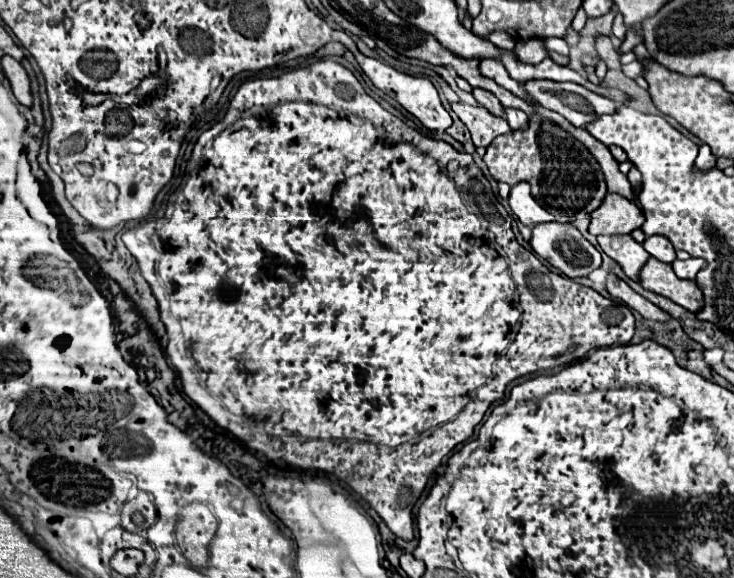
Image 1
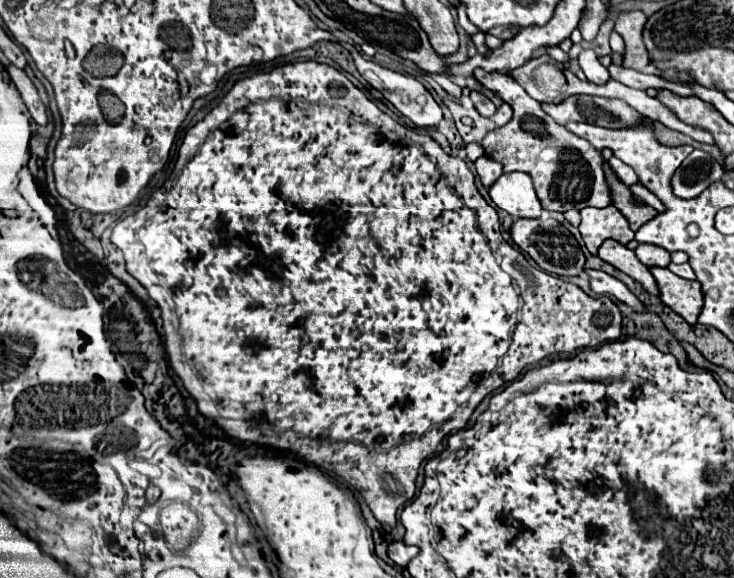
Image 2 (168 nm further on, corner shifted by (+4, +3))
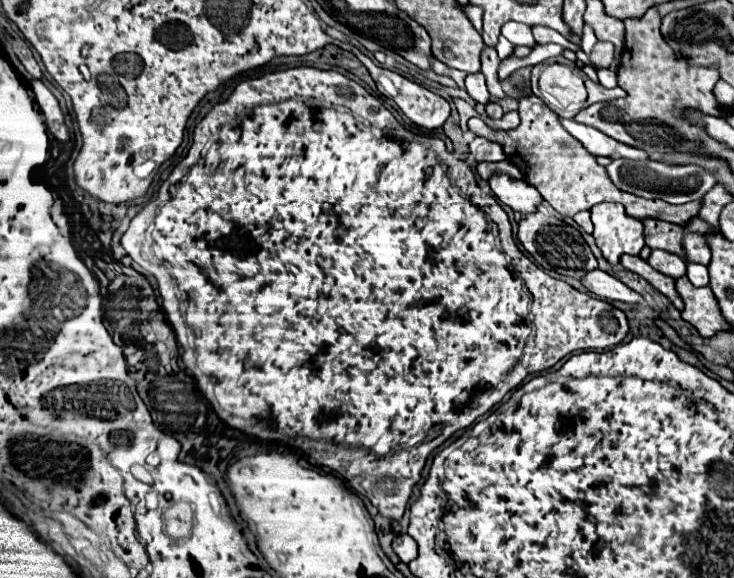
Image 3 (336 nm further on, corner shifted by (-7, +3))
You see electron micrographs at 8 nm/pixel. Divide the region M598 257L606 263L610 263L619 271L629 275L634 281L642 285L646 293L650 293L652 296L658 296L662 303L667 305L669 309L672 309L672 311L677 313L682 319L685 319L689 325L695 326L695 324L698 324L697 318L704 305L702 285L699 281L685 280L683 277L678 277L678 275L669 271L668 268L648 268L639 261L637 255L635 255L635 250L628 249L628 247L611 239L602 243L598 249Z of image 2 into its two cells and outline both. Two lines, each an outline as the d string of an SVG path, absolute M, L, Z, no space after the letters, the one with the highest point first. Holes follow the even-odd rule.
M609 239L603 242L598 249L598 257L629 275L634 281L642 285L646 293L650 293L652 296L660 296L655 277L651 274L650 268L639 261L635 255L635 250L628 249L621 243Z
M653 267L650 270L657 281L660 301L685 319L689 325L698 324L697 318L704 305L701 283L678 277L668 268Z

